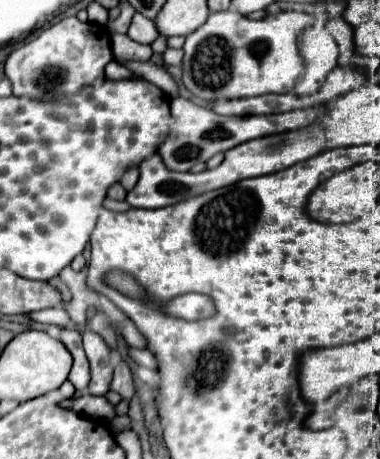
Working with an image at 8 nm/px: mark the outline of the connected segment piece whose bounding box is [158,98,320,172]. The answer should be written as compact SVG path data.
M174 98L172 104L172 134L170 138L160 146L160 156L166 164L168 170L174 172L186 172L198 162L210 160L218 152L226 152L246 140L284 132L284 130L294 130L310 124L312 120L318 118L320 110L318 108L306 108L306 110L292 110L286 114L268 114L268 116L242 116L242 118L230 118L230 116L220 116L212 112L210 108L204 108L200 104L194 104L186 98Z

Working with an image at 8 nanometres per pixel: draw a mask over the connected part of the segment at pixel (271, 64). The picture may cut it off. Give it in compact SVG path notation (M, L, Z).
M214 12L184 44L182 82L202 100L242 98L260 94L286 94L304 74L300 34L316 26L316 18L304 12L278 12L262 20L250 20L240 12Z

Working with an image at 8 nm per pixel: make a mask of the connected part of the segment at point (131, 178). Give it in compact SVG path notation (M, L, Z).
M130 168L124 176L122 176L122 180L120 180L120 184L124 186L124 190L126 192L130 192L130 190L134 190L134 184L138 182L138 176L140 176L140 172L138 172L138 168Z

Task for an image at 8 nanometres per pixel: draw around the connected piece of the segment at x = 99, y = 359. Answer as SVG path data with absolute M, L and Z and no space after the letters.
M84 332L84 350L90 360L92 380L88 384L88 392L96 396L104 396L110 390L112 382L112 364L110 364L110 348L102 336L96 332Z

